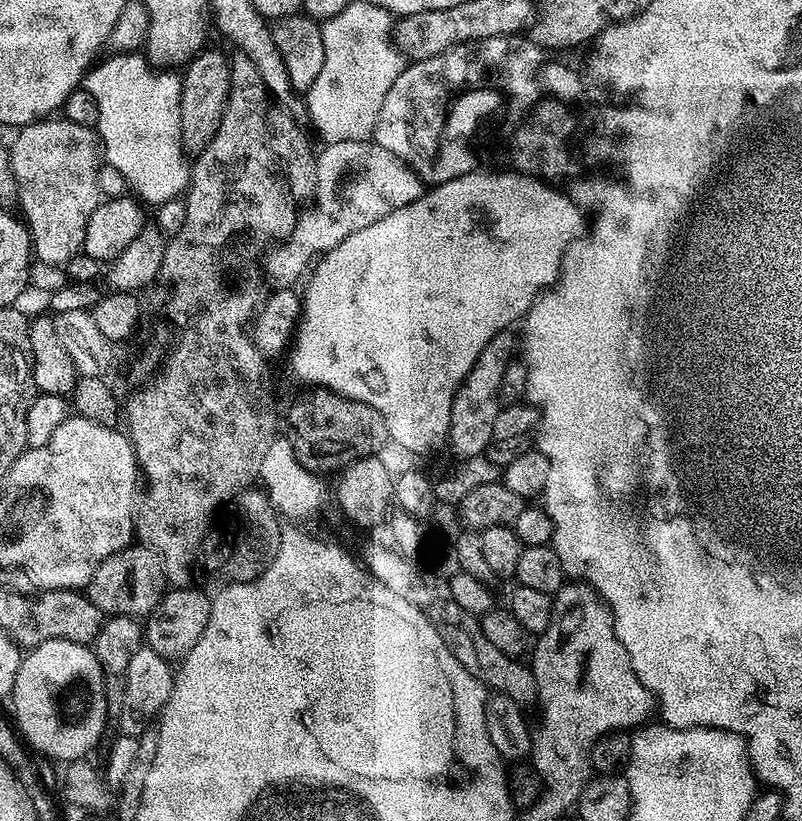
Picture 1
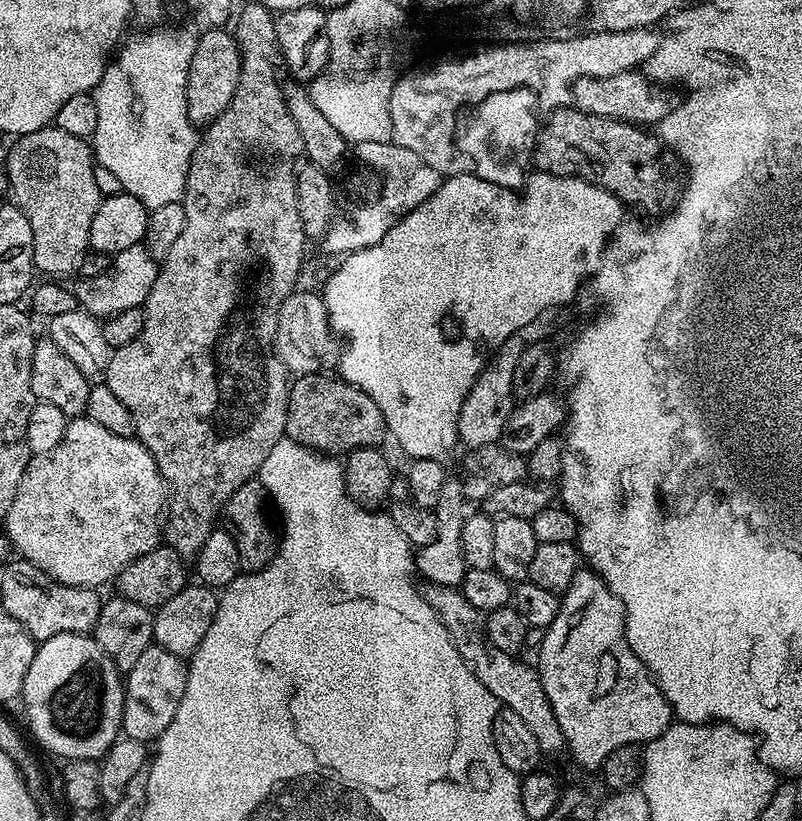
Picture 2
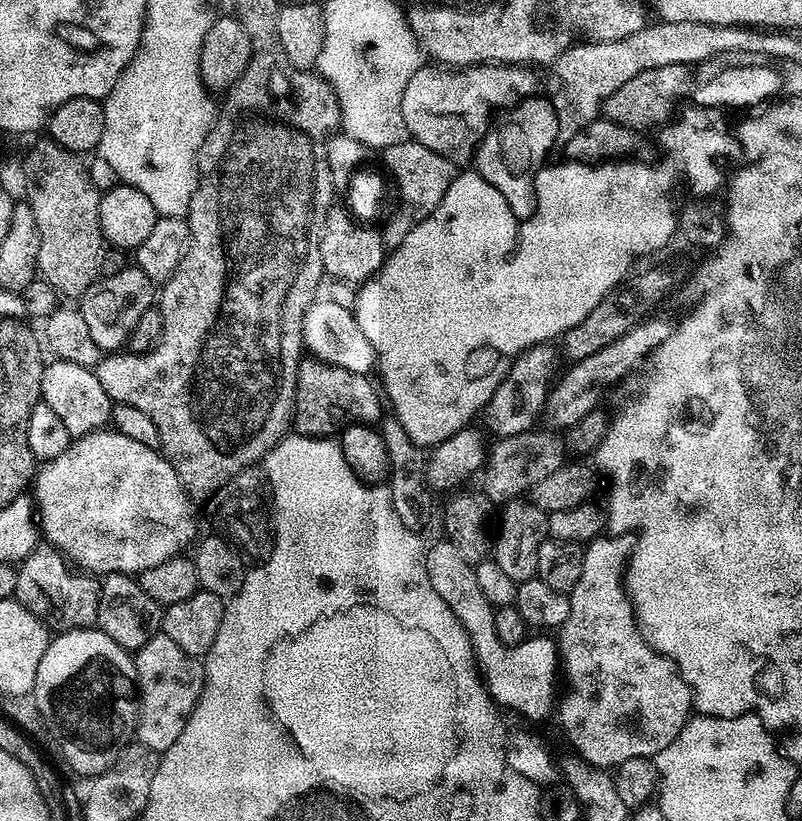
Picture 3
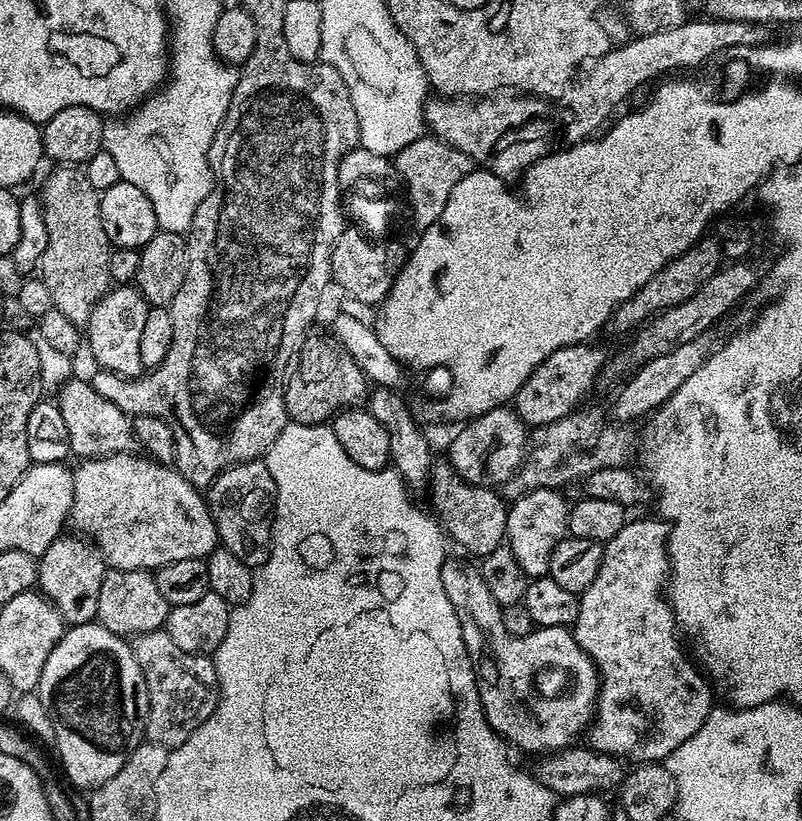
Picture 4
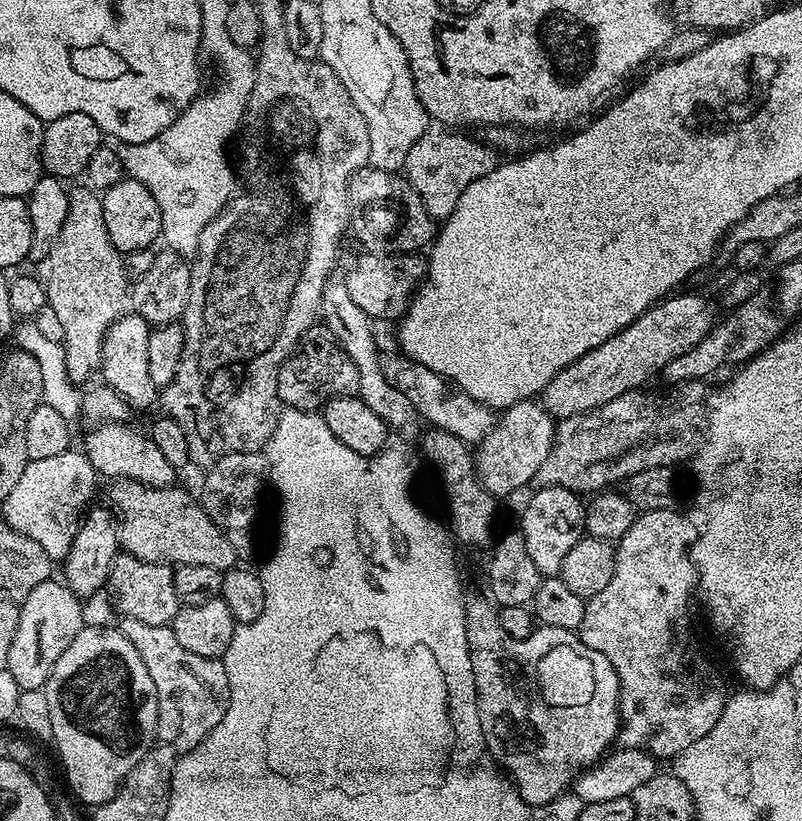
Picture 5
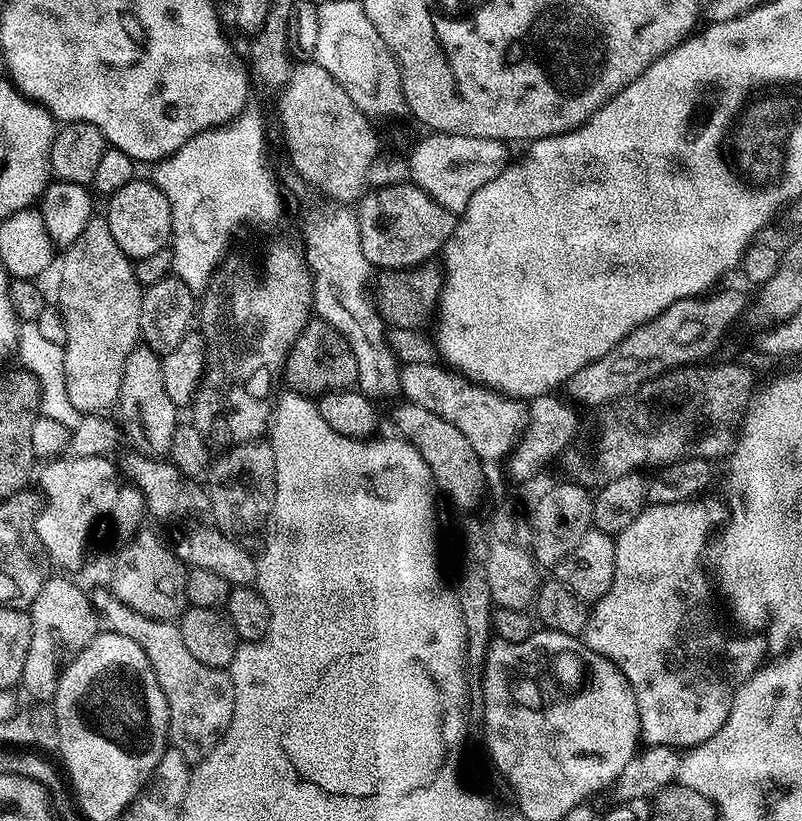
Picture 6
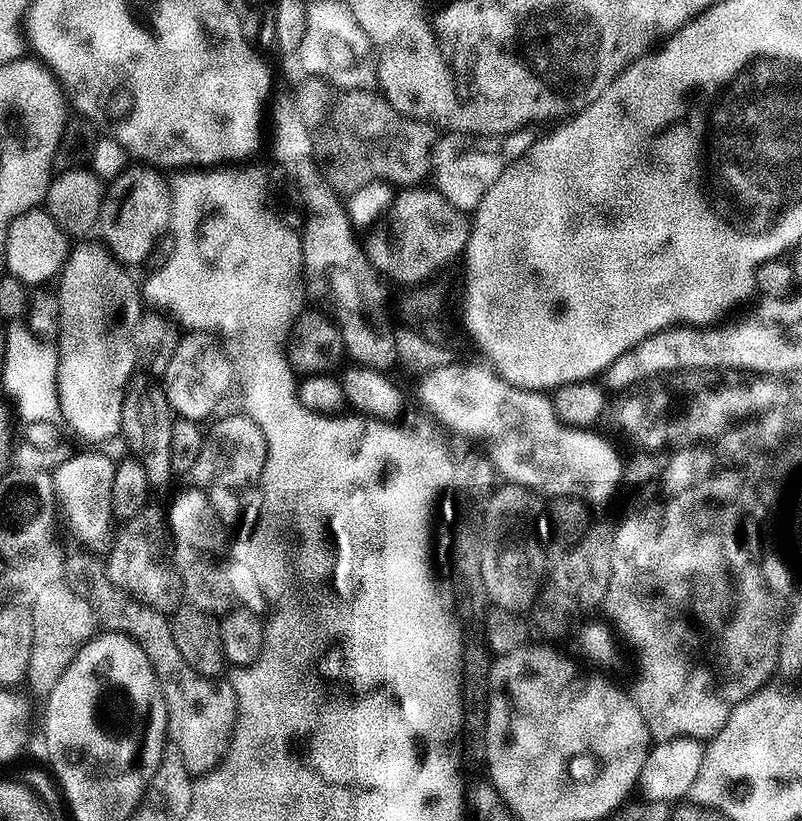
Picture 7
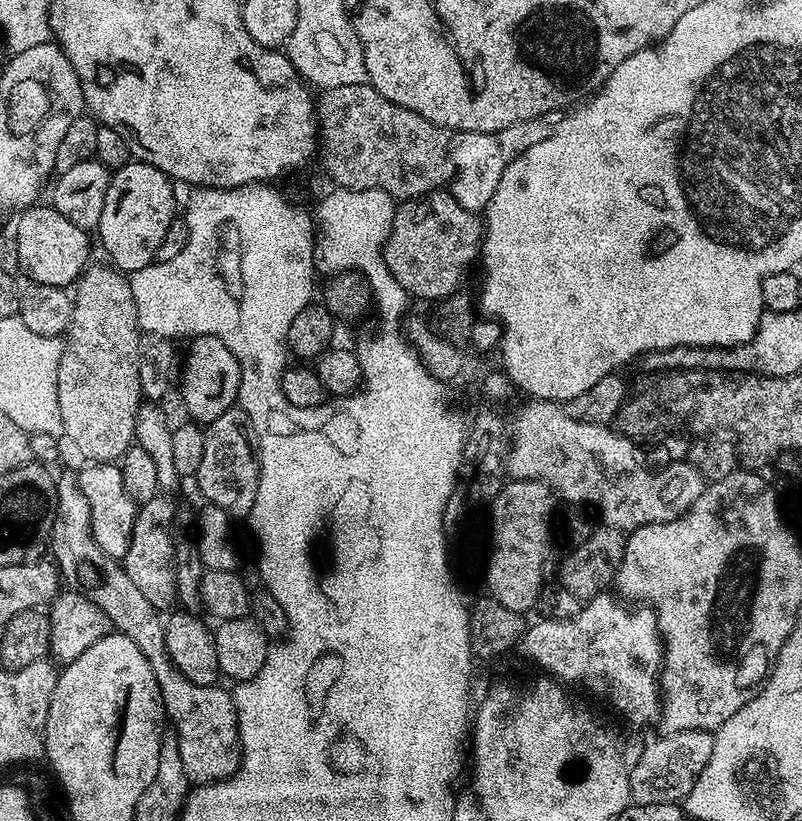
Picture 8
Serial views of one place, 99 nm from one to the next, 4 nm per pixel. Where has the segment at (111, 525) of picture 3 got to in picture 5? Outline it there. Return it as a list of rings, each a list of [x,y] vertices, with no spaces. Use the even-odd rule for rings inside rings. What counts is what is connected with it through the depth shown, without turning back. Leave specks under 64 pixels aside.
[[[117,479],[113,484],[116,485],[108,496],[116,503],[119,523],[120,520],[124,523],[121,528],[119,525],[118,536],[127,555],[155,564],[205,564],[221,570],[237,563],[234,546],[230,546],[223,530],[208,515],[203,503],[197,497],[195,500],[186,489],[181,486],[151,488],[138,480]]]

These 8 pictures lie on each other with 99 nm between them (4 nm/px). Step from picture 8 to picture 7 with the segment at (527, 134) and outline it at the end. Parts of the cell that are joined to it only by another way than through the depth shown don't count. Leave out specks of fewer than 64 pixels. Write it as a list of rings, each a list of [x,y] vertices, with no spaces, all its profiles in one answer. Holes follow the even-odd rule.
[[[444,134],[432,145],[430,184],[459,212],[472,214],[482,202],[486,190],[490,190],[490,186],[494,186],[496,179],[504,173],[506,159],[500,152],[471,144],[466,137],[464,134]]]

